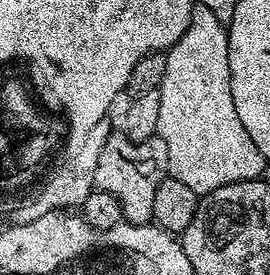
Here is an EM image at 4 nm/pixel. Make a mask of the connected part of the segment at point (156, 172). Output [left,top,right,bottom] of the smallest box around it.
[95,132,168,226]

